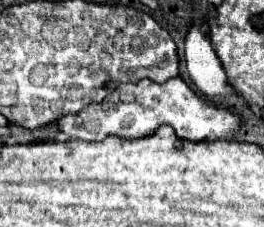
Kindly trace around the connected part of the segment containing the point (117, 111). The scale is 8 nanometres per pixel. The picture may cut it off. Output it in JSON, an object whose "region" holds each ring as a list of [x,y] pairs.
{"region":[[[176,76],[170,78],[166,84],[158,84],[152,80],[140,80],[140,82],[126,82],[120,84],[112,100],[102,100],[98,104],[88,104],[78,114],[66,114],[56,120],[56,126],[60,132],[64,132],[70,138],[80,140],[102,140],[104,136],[120,136],[120,138],[142,138],[152,134],[158,126],[170,124],[176,130],[178,138],[190,140],[190,142],[202,142],[212,132],[216,138],[230,138],[232,132],[240,126],[240,116],[218,108],[216,104],[200,98],[194,94],[188,84]]]}

